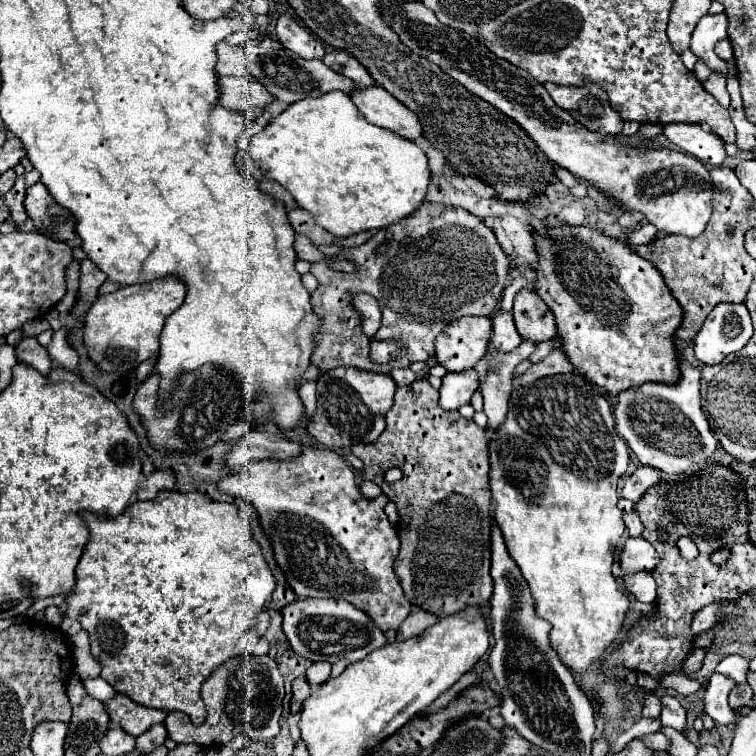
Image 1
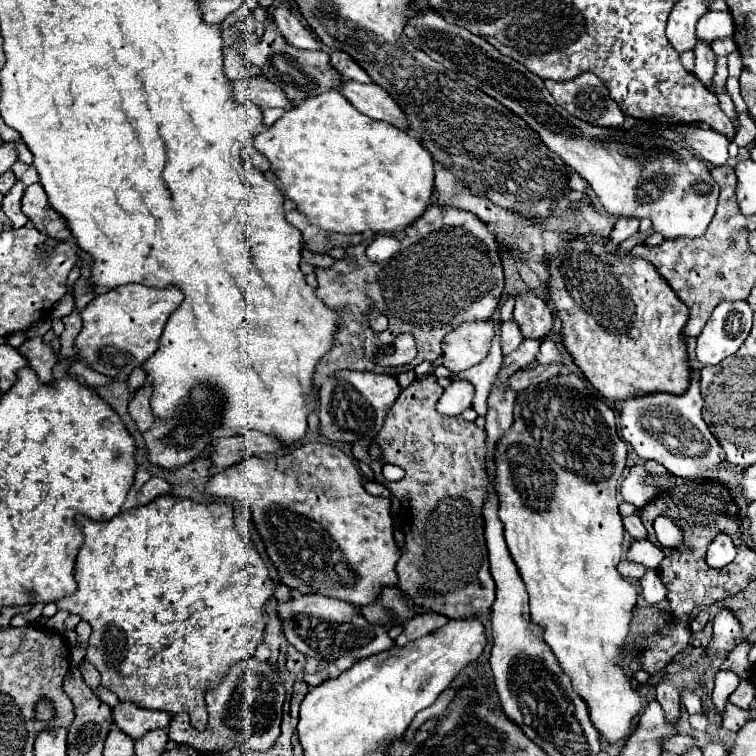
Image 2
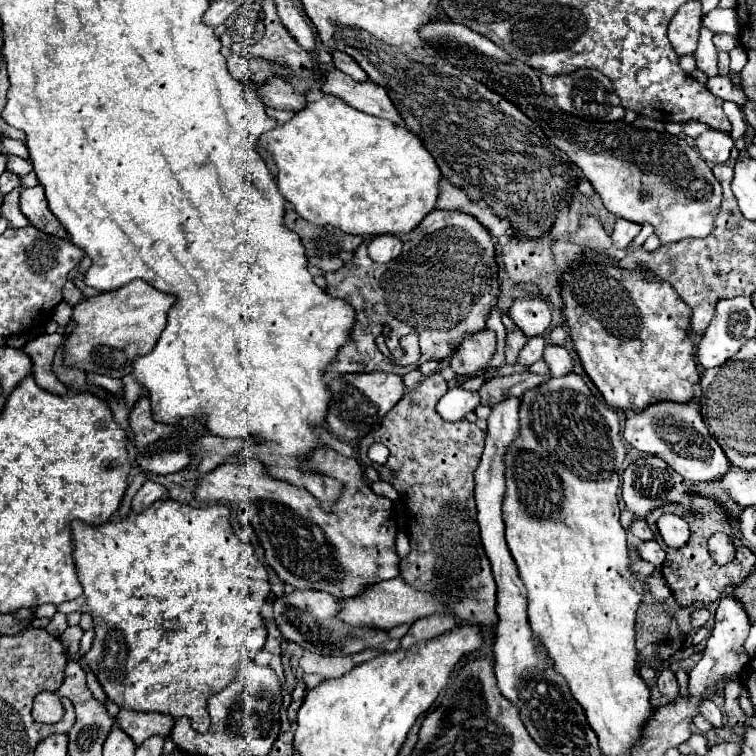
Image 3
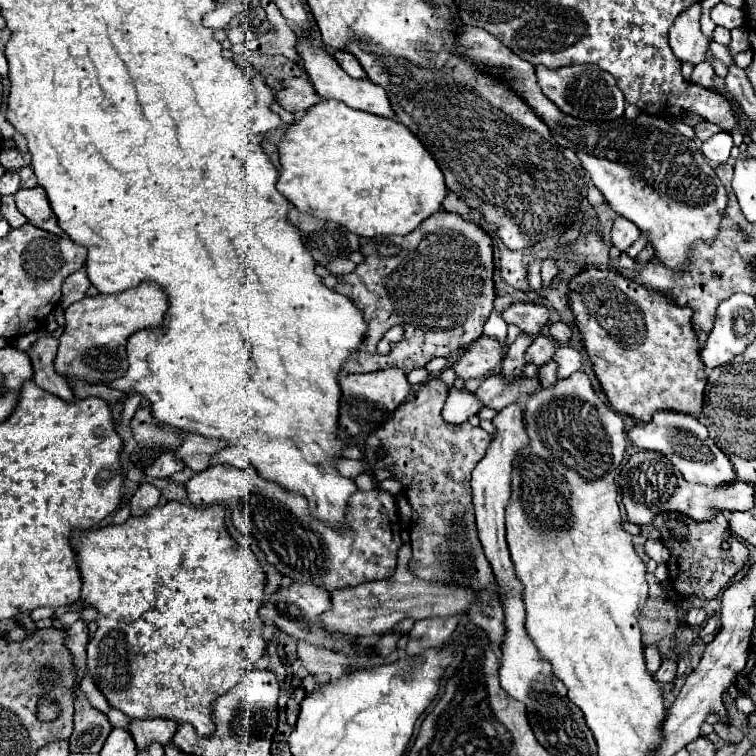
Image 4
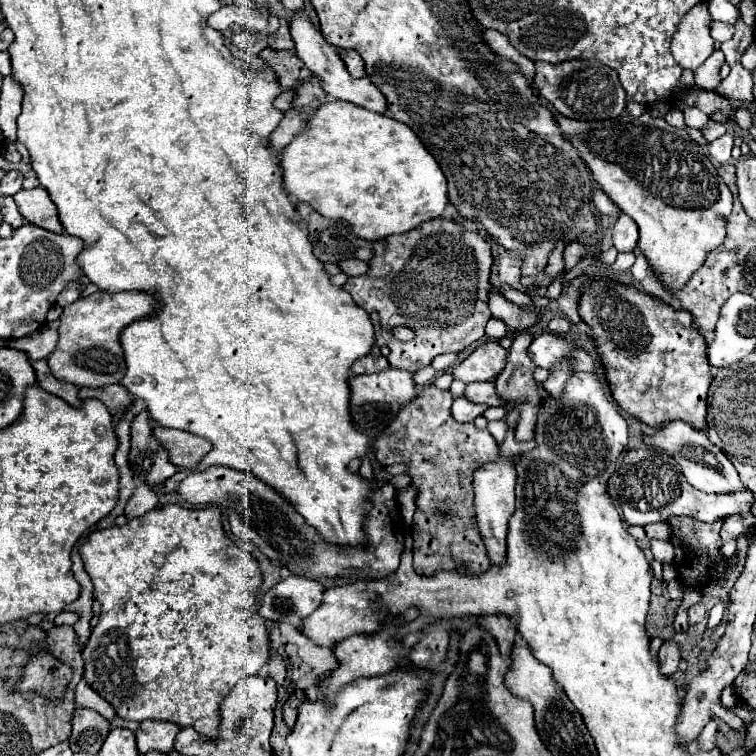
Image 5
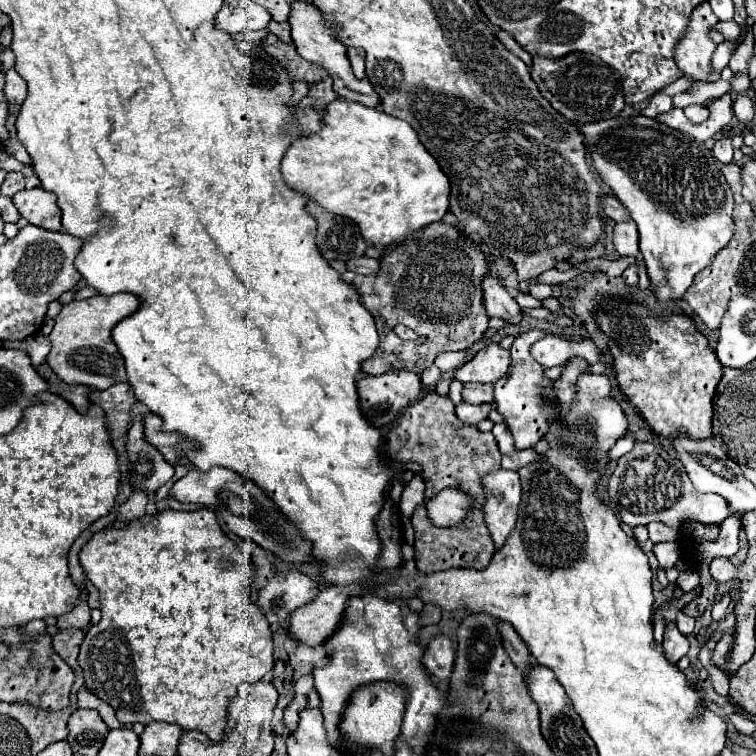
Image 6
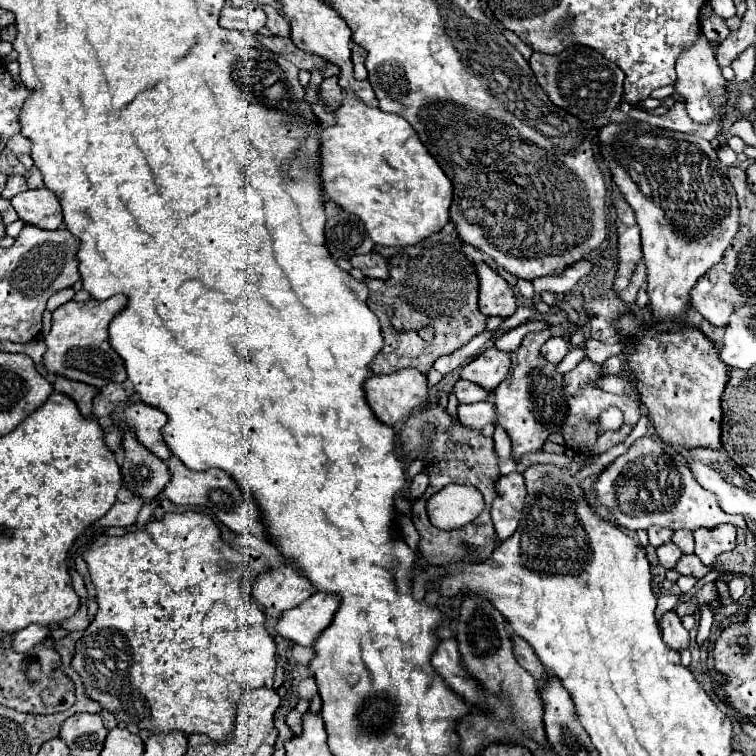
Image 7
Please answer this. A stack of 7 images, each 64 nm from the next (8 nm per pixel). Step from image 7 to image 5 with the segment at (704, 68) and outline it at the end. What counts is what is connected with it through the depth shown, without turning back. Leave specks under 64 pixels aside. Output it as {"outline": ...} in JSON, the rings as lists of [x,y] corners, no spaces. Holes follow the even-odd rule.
{"outline":[[[706,2],[696,4],[688,14],[682,16],[670,46],[672,56],[682,68],[694,70],[714,52],[714,40],[710,36],[708,22],[710,12]],[[684,108],[682,112],[684,112],[684,120],[686,120],[686,124],[690,128],[698,128],[700,130],[708,122],[708,116],[704,112],[700,112],[698,108]]]}

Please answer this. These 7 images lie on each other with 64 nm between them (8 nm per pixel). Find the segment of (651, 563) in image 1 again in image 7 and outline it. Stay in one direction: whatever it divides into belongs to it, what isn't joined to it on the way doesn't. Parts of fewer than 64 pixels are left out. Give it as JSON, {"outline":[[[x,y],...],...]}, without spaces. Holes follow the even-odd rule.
{"outline":[[[668,542],[668,544],[662,544],[656,548],[656,554],[658,554],[658,562],[664,566],[664,568],[674,568],[676,562],[680,560],[682,552],[680,548],[674,544],[674,542]]]}

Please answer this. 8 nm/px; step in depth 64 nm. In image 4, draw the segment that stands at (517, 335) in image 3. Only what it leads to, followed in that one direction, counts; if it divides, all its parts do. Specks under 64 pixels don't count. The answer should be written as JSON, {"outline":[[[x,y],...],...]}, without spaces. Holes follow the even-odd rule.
{"outline":[[[520,334],[520,336],[510,344],[508,354],[506,354],[506,358],[502,360],[502,366],[504,366],[502,376],[504,376],[504,378],[510,378],[510,376],[520,378],[520,374],[522,374],[520,370],[522,370],[522,366],[526,364],[524,352],[526,352],[528,344],[532,344],[532,336],[528,336],[528,334]]]}

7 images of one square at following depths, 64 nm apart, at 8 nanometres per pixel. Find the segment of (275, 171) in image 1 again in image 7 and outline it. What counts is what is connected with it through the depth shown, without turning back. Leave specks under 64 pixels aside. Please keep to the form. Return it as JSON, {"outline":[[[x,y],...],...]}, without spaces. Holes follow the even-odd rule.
{"outline":[[[346,96],[338,110],[334,110],[334,124],[320,132],[320,186],[324,198],[334,202],[340,210],[358,216],[368,236],[380,246],[410,246],[432,232],[438,232],[448,222],[448,208],[452,204],[452,184],[444,176],[436,160],[426,152],[416,136],[416,130],[396,114],[386,114],[376,106],[368,106],[354,96]]]}

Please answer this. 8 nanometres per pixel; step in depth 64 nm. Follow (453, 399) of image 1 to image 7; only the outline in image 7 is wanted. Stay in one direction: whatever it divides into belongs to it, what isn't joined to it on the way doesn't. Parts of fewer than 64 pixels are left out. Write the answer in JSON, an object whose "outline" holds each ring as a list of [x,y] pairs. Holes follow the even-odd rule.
{"outline":[[[478,402],[478,404],[460,404],[458,406],[458,420],[470,428],[484,428],[486,424],[496,424],[496,408],[492,402]]]}

